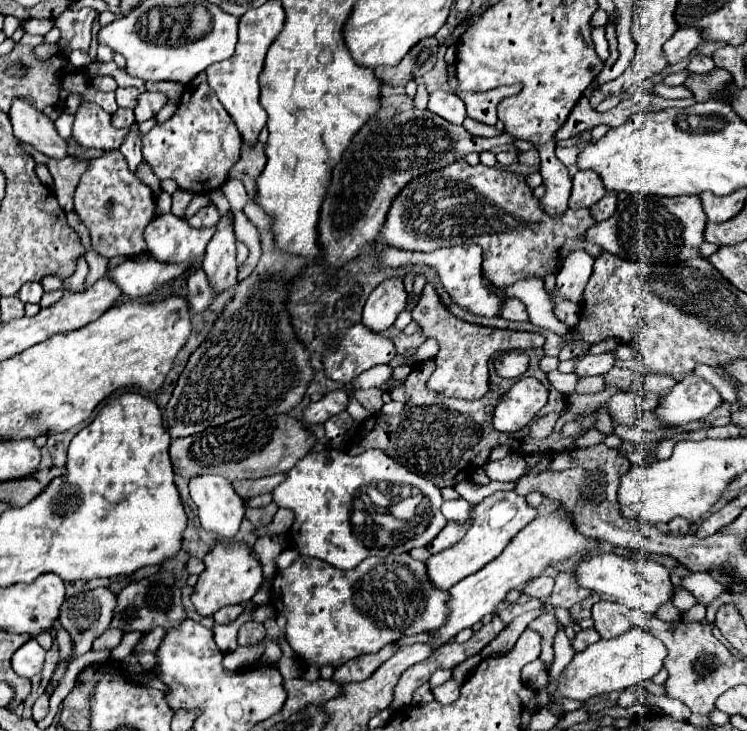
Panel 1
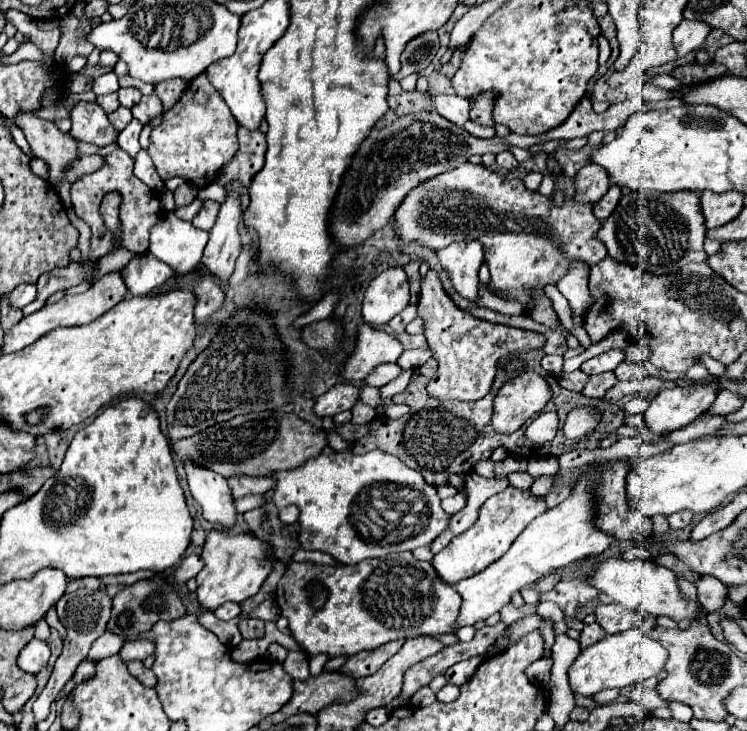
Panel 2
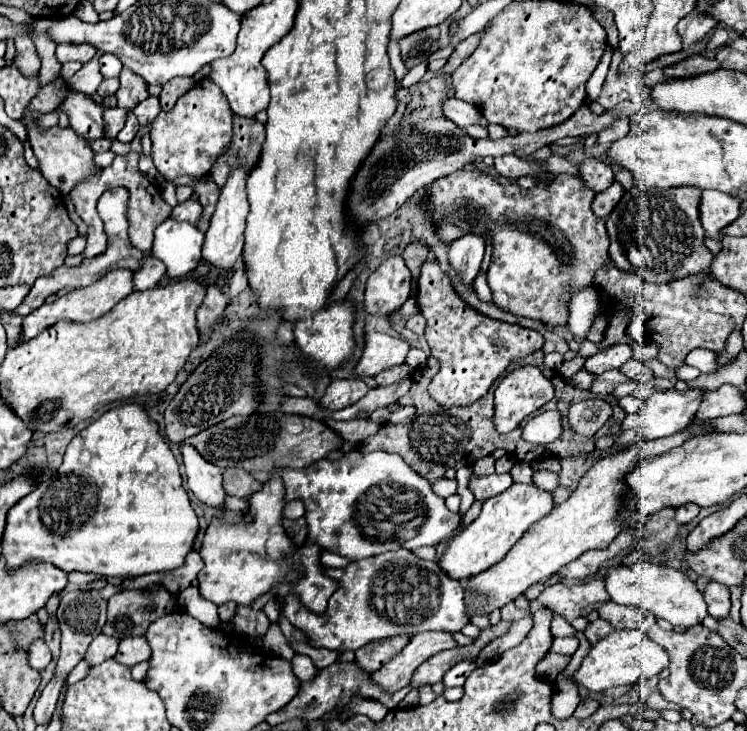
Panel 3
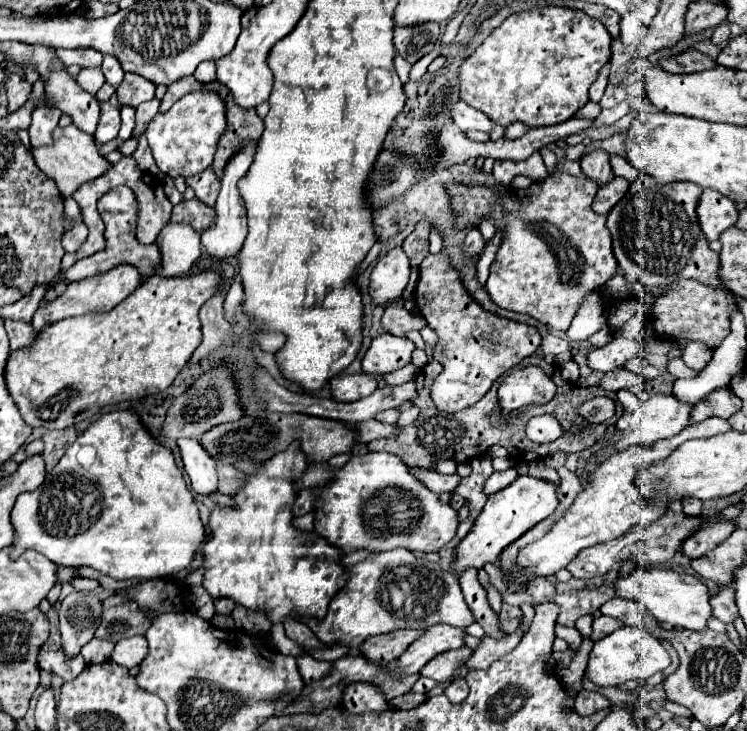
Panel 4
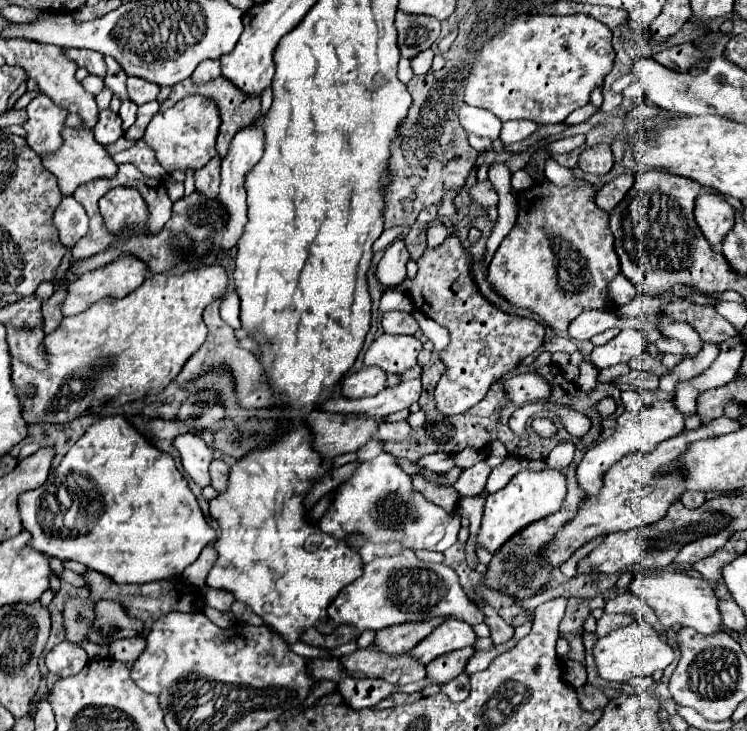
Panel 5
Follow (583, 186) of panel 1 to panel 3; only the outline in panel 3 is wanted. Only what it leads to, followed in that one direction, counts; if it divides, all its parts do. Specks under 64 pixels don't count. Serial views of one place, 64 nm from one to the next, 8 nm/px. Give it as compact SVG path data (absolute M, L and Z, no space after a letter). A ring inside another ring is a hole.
M588 158L580 166L580 178L590 190L594 190L598 194L614 182L614 172L610 166L604 166L604 162L600 162L600 158Z

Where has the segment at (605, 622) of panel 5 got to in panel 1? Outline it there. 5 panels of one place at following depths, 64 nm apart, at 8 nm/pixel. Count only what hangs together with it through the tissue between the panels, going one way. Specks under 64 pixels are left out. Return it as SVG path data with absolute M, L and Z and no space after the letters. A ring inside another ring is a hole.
M590 628L590 630L580 630L580 632L576 632L576 636L570 640L570 644L572 644L574 652L582 652L586 646L590 646L590 644L594 644L594 642L598 642L598 640L600 640L600 636L596 634L594 628Z

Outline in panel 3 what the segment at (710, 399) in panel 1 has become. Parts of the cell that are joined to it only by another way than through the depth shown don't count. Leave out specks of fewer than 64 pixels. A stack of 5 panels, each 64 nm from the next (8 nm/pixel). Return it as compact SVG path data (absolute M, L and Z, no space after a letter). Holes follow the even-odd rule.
M662 390L662 392L654 392L642 406L642 412L640 412L640 420L642 424L638 426L638 434L636 438L632 438L634 442L636 440L656 440L656 438L664 438L664 436L672 436L680 430L684 430L696 416L698 408L700 408L700 402L704 400L704 390Z

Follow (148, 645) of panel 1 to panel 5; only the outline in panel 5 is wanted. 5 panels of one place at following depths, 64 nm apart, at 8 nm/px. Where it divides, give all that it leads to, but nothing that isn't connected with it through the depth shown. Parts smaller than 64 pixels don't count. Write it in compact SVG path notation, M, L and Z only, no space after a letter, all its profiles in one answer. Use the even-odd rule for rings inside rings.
M140 636L116 640L116 642L110 644L110 656L116 658L118 662L132 664L132 662L138 660L138 656L144 652L144 648L146 648L146 640L140 638Z

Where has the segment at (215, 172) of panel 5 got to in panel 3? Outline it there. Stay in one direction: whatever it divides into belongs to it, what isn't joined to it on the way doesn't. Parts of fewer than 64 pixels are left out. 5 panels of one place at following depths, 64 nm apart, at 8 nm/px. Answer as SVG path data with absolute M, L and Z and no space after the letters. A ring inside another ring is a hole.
M181 176L173 180L172 183L175 187L189 185L194 188L195 193L200 196L200 204L204 208L202 218L200 218L200 222L196 226L198 226L198 230L208 230L210 216L214 214L214 208L216 208L216 202L218 202L218 188L216 188L211 176L200 179L191 176Z

